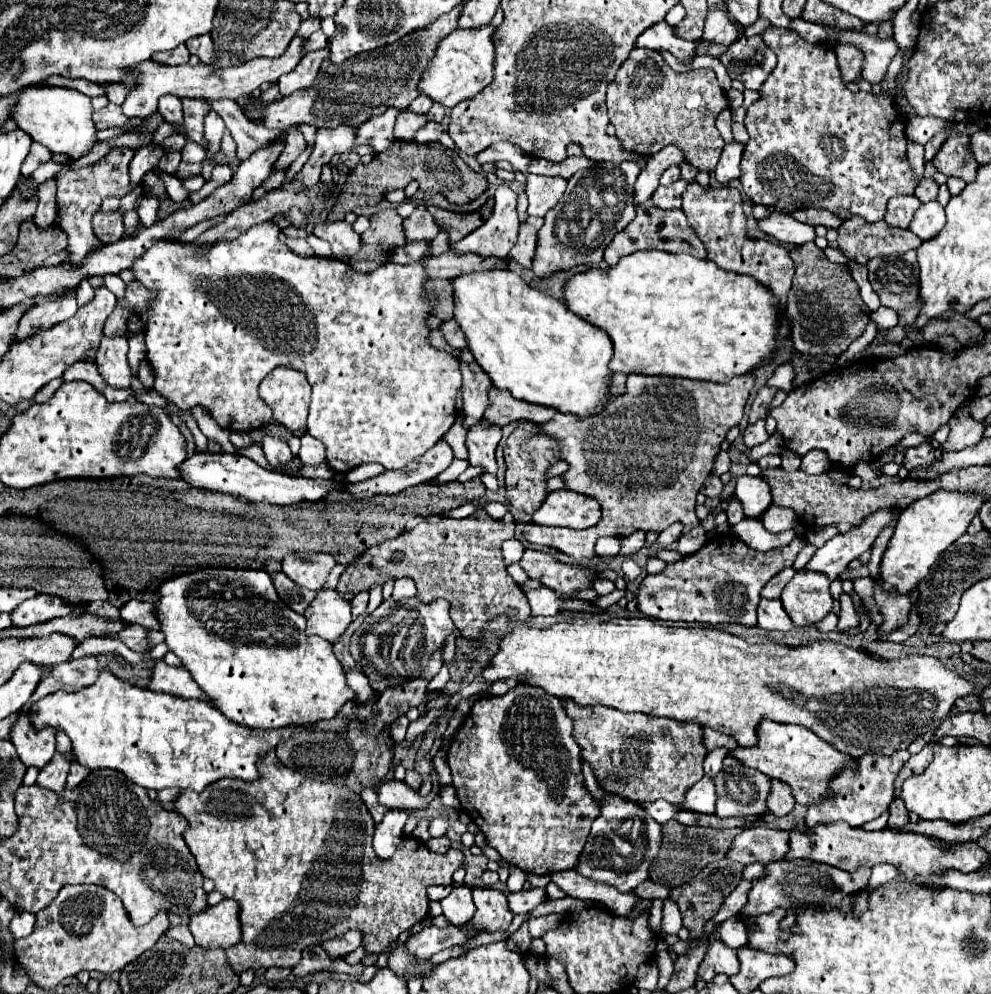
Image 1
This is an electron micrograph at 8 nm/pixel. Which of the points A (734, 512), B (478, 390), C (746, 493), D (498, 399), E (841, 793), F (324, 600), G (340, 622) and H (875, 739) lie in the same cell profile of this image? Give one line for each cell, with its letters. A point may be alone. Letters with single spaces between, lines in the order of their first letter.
A
B
C
D
E
F G
H

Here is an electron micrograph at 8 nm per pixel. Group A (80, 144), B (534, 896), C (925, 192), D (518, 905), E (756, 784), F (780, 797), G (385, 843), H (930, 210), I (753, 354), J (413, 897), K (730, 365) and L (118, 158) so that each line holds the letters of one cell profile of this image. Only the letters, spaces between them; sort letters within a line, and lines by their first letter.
A
B D
C
E
F
G
H
I K
J
L

